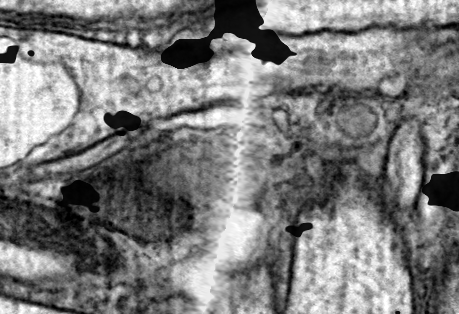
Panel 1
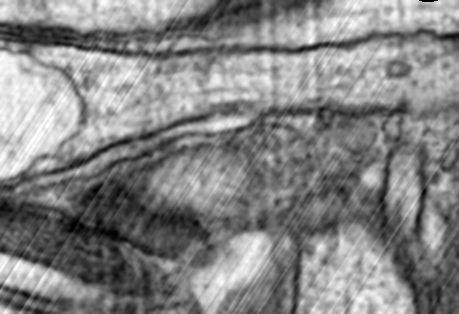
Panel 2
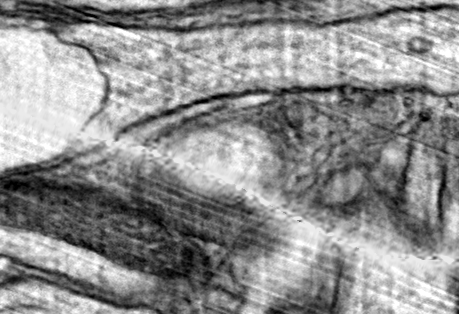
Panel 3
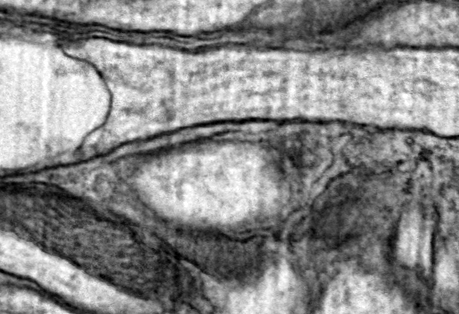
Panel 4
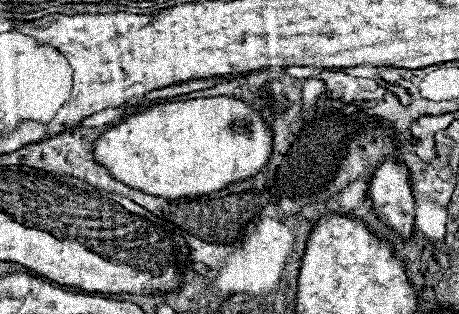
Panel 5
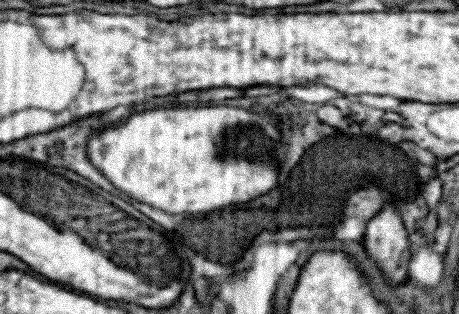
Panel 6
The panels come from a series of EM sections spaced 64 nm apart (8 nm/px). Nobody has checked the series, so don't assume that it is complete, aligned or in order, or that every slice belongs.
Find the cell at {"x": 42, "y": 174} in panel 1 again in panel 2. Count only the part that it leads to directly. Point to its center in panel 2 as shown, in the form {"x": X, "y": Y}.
{"x": 109, "y": 158}

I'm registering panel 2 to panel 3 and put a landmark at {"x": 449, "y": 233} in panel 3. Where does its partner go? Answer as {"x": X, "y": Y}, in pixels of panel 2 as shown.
{"x": 427, "y": 256}

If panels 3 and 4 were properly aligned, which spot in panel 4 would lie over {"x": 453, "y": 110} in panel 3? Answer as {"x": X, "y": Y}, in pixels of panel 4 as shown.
{"x": 452, "y": 152}

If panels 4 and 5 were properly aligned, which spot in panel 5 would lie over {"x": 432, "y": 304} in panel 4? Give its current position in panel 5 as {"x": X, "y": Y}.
{"x": 417, "y": 237}

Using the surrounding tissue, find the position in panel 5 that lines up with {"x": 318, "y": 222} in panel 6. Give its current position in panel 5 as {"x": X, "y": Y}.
{"x": 321, "y": 197}

